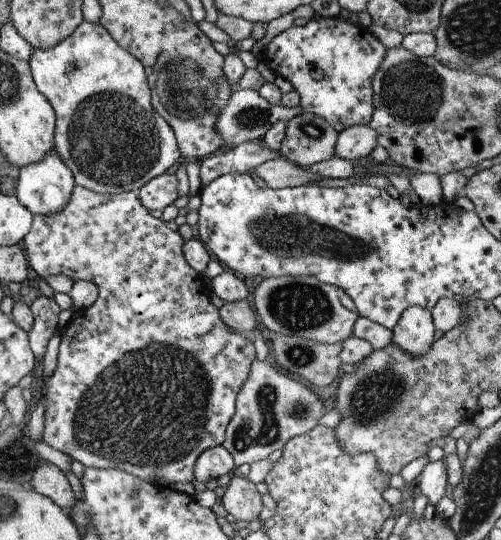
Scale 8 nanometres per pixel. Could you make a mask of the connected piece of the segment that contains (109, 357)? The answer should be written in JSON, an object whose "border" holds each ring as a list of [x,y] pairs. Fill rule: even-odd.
{"border":[[[83,20],[63,41],[46,50],[33,50],[29,59],[31,78],[37,91],[47,99],[54,118],[54,151],[73,175],[74,187],[71,196],[61,211],[50,215],[33,215],[29,232],[23,237],[24,255],[29,267],[45,280],[49,275],[65,275],[71,280],[91,281],[97,287],[97,299],[86,309],[74,313],[69,322],[59,330],[59,352],[55,370],[43,381],[42,393],[45,395],[43,409],[42,442],[53,450],[60,451],[85,468],[114,468],[125,471],[142,481],[154,483],[161,478],[166,483],[191,482],[194,477],[192,468],[198,456],[211,447],[222,446],[224,433],[235,413],[235,397],[249,375],[251,363],[255,360],[253,341],[250,335],[233,332],[218,317],[218,309],[211,303],[207,280],[197,274],[184,261],[183,239],[177,231],[171,231],[160,219],[153,219],[144,209],[136,193],[149,179],[162,175],[180,158],[175,137],[167,123],[159,117],[150,105],[149,87],[143,65],[135,59],[103,29],[100,23],[92,24]]]}

